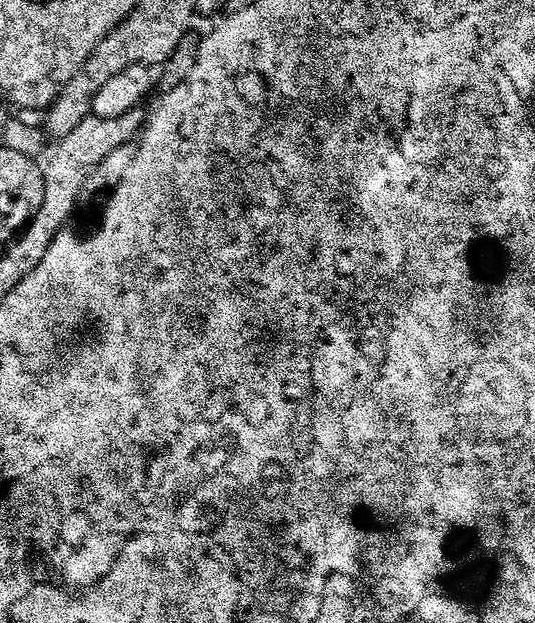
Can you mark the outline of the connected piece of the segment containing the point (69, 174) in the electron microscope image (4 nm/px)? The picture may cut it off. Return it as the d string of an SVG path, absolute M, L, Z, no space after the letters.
M137 107L123 116L82 115L76 121L78 123L60 140L47 164L44 163L43 199L30 219L33 228L57 228L60 231L64 229L67 218L75 208L75 202L78 203L80 199L84 179L108 152L138 135L147 120L146 111L143 111L142 107Z

